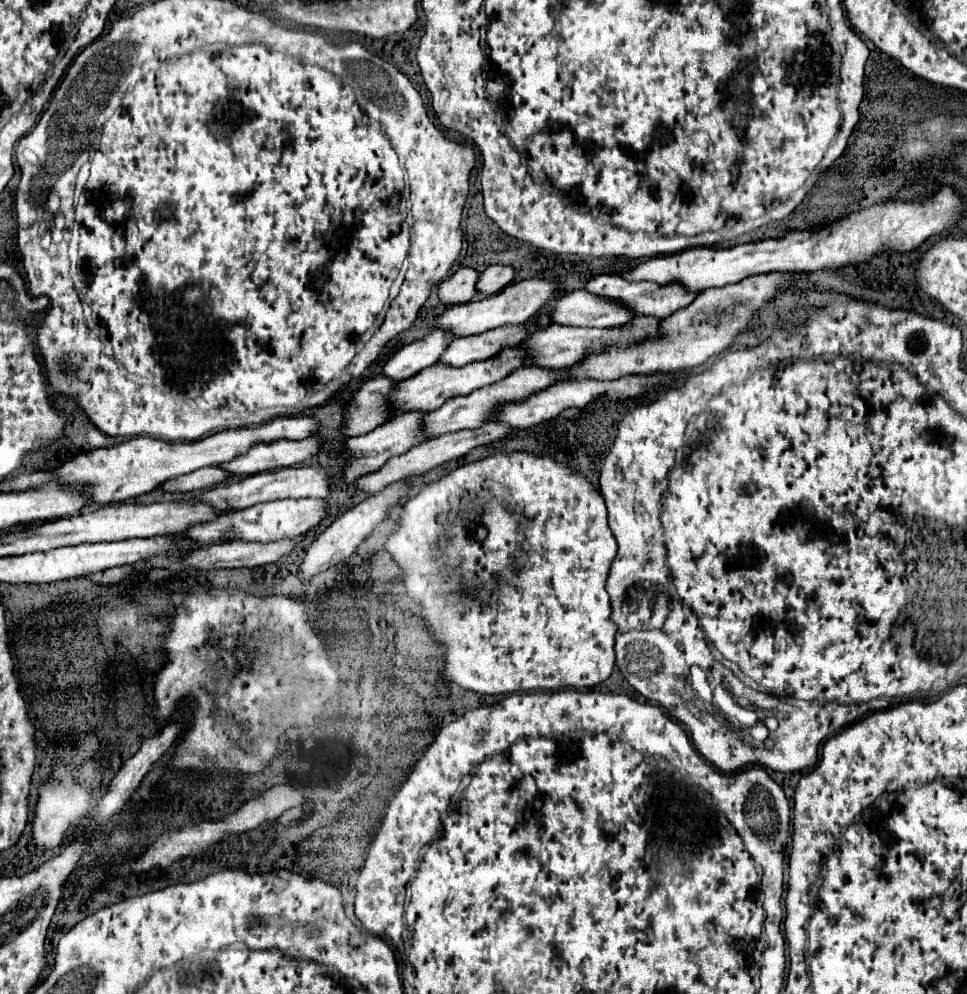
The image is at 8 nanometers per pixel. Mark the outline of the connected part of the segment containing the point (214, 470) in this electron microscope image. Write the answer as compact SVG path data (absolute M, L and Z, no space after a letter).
M212 465L196 469L188 475L180 475L176 479L168 479L160 485L160 489L168 493L196 493L196 491L208 491L224 483L226 479L230 479L228 471L224 471L224 467L220 465Z

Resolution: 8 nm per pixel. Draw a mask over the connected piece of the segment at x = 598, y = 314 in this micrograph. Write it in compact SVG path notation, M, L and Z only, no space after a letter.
M580 289L564 295L550 309L552 321L576 327L620 327L634 319L632 311L624 303L608 303L608 299L596 299L588 291Z

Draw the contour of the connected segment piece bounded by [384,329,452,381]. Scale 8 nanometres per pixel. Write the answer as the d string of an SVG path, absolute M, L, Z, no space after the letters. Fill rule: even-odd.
M436 329L424 339L402 347L384 365L384 375L398 381L416 375L418 371L434 365L440 359L440 353L446 351L450 339L452 335L448 335L446 329Z

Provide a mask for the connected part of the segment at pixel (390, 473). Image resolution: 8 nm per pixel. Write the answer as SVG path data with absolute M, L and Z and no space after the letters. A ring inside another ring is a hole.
M488 421L488 423L484 423L484 425L478 427L478 429L464 429L464 431L440 435L440 439L430 439L430 441L426 441L426 443L422 443L422 445L410 449L408 453L390 459L382 469L378 469L378 471L374 471L374 473L370 473L370 475L358 477L358 479L356 479L356 485L358 485L360 489L364 489L368 495L372 495L372 493L380 491L380 487L384 489L388 483L394 483L394 481L398 481L398 479L404 479L404 475L406 475L406 477L410 477L410 475L422 475L422 473L426 473L426 471L430 471L430 469L434 469L434 467L438 467L438 465L442 465L442 463L446 463L446 461L450 461L450 459L464 457L464 455L466 455L470 449L474 449L474 447L490 445L490 443L494 443L494 441L500 441L500 439L508 437L512 431L514 431L514 429L512 429L512 427L504 427L504 423Z

